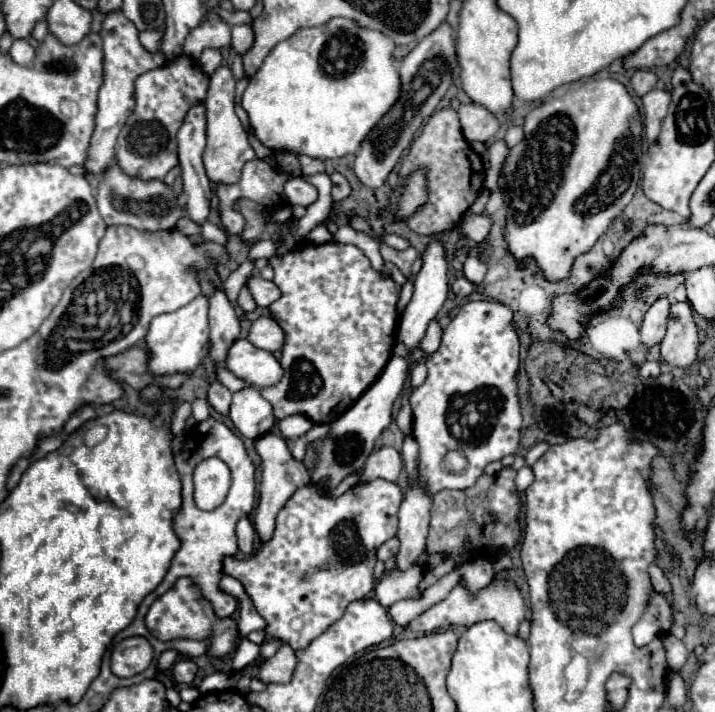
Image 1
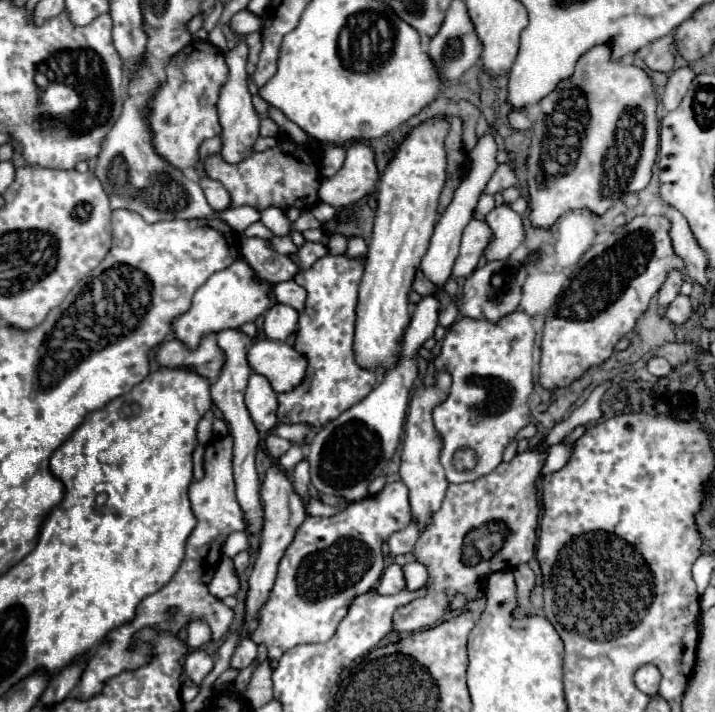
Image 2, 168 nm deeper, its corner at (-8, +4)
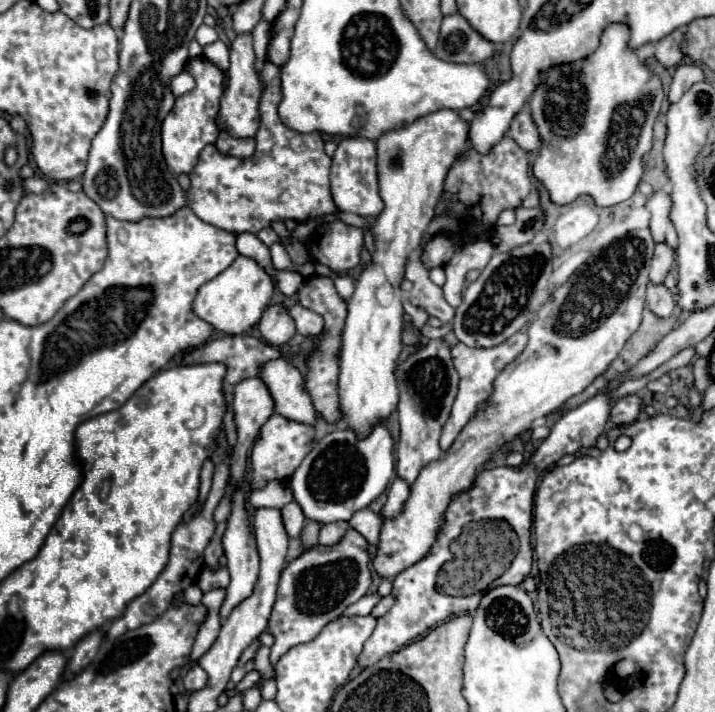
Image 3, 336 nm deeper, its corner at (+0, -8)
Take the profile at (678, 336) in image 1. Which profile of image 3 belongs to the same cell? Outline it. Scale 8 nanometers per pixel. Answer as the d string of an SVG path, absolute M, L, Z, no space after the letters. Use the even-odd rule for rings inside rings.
M650 284L646 288L646 306L662 318L672 316L676 302L674 302L674 294L664 286L664 284Z

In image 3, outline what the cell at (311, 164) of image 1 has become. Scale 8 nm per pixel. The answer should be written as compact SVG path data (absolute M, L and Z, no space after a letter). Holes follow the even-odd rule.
M261 19L252 32L253 48L256 54L256 68L261 71L266 58L267 46L271 38L271 23Z

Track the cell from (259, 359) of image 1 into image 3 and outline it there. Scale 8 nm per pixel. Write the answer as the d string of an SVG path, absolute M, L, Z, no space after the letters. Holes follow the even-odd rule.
M278 358L268 362L260 376L276 402L276 414L310 426L316 422L318 414L310 394L306 392L304 376L298 372L298 368Z

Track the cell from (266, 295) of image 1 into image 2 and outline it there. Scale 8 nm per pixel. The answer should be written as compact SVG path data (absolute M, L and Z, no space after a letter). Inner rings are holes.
M286 280L286 282L278 282L272 286L272 294L278 302L296 308L298 312L304 308L304 300L306 300L306 290L302 286L298 286L294 280Z

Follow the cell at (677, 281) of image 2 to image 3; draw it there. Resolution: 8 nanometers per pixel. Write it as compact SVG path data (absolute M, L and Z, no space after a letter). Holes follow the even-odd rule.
M656 244L654 248L654 256L652 256L652 268L650 268L650 280L660 284L664 282L666 272L672 268L674 264L674 250L668 244Z

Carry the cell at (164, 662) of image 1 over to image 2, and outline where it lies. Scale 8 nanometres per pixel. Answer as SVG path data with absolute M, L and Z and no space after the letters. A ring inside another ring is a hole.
M196 620L196 622L190 622L188 626L188 636L186 636L186 646L190 650L198 650L202 644L206 644L210 640L210 628L202 622L202 620Z

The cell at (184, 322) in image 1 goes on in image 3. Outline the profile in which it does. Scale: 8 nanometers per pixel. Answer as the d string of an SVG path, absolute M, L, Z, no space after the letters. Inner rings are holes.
M238 256L230 268L220 272L214 280L206 282L194 300L194 312L210 322L216 330L222 330L226 334L242 334L248 328L252 328L266 306L270 304L274 292L274 278L252 258Z

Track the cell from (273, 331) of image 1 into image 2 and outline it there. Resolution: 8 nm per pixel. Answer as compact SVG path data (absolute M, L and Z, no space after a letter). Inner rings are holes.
M274 304L264 314L264 334L270 340L288 340L298 326L298 312L286 304Z

